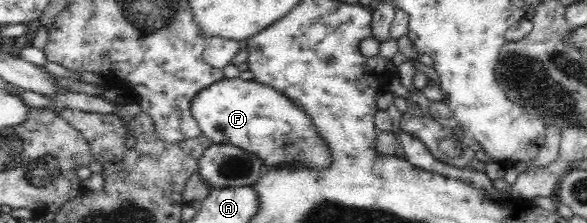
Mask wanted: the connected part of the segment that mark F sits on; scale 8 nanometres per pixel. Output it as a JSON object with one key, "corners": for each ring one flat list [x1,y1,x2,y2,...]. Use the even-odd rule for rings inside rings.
{"corners":[[240,77,224,78,221,81,198,91,190,101,190,112,200,128,200,133,212,140,213,144,230,144,257,155,263,167,277,167,278,165,305,165,313,169,324,169,330,166,332,156,330,147,316,134,314,123,302,112,292,100,286,98,276,88,267,86,254,80,242,80]]}

